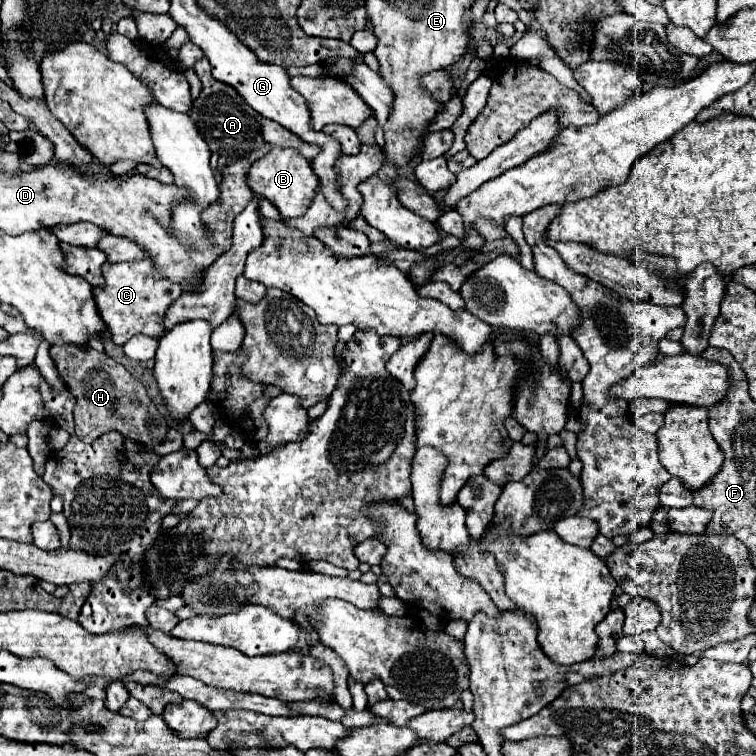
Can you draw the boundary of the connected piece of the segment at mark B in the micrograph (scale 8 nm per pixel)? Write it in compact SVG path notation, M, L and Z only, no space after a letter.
M273 147L267 155L257 159L249 169L249 185L253 193L269 199L281 213L283 219L301 217L309 209L315 191L319 187L319 177L313 173L313 167L305 157L289 147Z

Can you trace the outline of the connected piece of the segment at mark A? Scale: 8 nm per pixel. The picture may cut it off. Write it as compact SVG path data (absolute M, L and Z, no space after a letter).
M203 57L201 61L197 61L197 65L193 69L195 69L197 77L201 79L203 87L201 87L201 95L193 101L189 117L197 125L197 131L209 145L211 153L225 155L229 161L239 161L241 157L247 157L253 149L261 149L261 145L267 145L265 139L261 137L261 125L257 121L257 117L259 117L257 111L251 109L249 105L245 105L243 97L239 93L235 93L235 89L231 85L225 85L211 77L209 61Z

